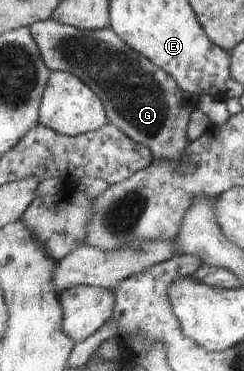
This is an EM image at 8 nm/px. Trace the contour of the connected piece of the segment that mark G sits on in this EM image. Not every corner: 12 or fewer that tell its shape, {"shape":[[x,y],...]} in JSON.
{"shape":[[30,25],[155,160],[180,160],[201,97],[110,27]]}

